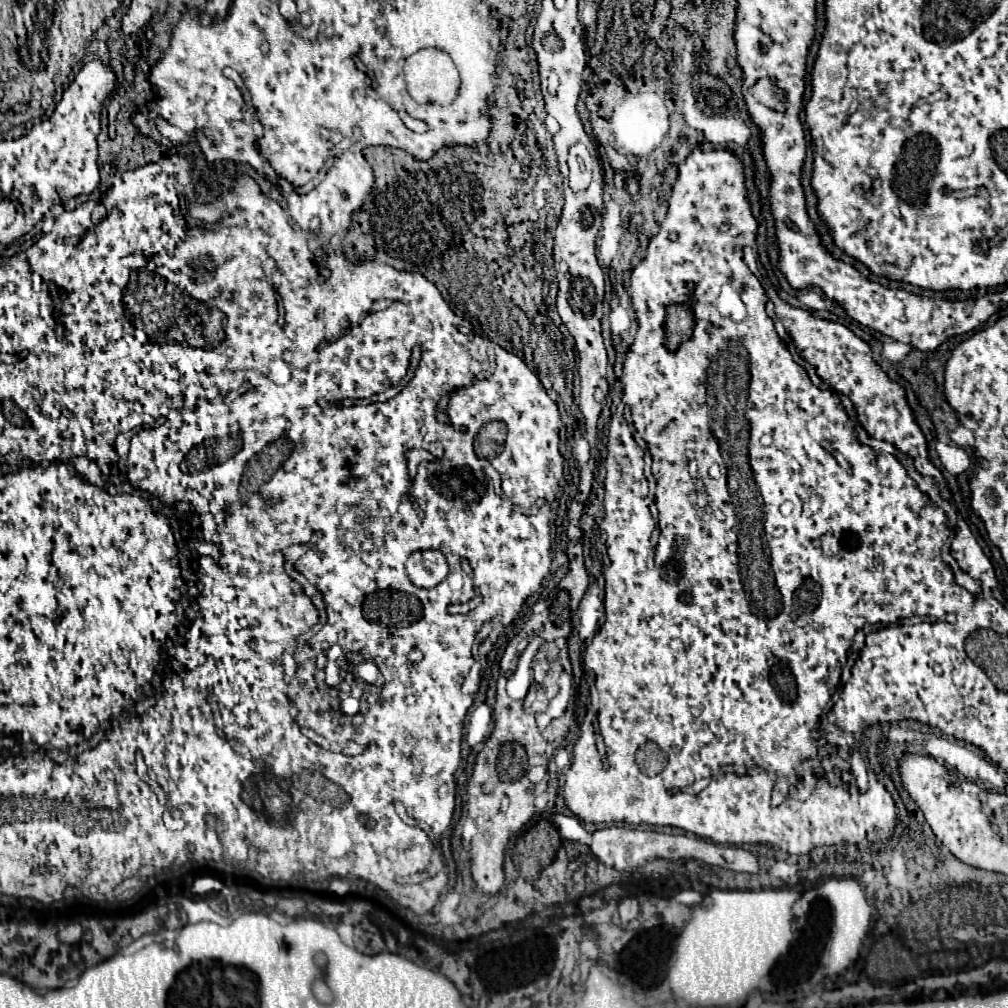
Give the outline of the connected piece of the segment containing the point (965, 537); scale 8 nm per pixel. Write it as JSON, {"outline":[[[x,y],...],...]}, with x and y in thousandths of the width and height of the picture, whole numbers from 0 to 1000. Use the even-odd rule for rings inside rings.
{"outline":[[[960,520],[950,522],[950,530],[944,538],[944,552],[950,556],[950,560],[956,567],[960,567],[966,575],[972,577],[974,585],[982,587],[990,579],[986,563],[984,563],[982,556],[976,552],[968,534],[964,532]]]}

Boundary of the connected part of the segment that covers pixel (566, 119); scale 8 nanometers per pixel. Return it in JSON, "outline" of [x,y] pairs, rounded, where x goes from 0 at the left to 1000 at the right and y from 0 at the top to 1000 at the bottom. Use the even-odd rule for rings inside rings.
{"outline":[[[538,8],[534,14],[534,20],[532,20],[532,26],[530,26],[530,36],[528,36],[528,48],[530,48],[532,60],[534,60],[534,71],[536,71],[536,79],[538,79],[538,93],[540,93],[540,101],[542,101],[542,111],[546,115],[550,115],[556,123],[556,129],[550,133],[550,151],[554,155],[556,171],[560,177],[563,175],[562,155],[569,143],[581,143],[585,149],[591,147],[587,143],[587,139],[583,137],[583,133],[579,131],[577,121],[575,121],[573,111],[571,111],[575,83],[577,83],[577,69],[581,65],[577,32],[579,30],[571,18],[571,8]],[[546,69],[550,69],[556,77],[556,85],[554,85],[552,95],[544,93],[544,89],[542,89],[542,77],[544,77]]]}

